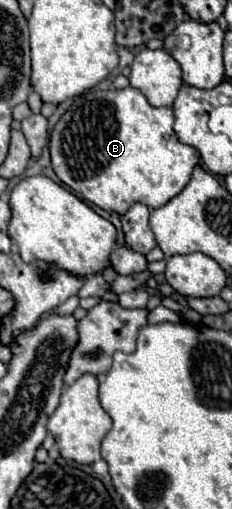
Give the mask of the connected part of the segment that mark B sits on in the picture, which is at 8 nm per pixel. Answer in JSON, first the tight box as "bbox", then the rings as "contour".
{"bbox":[49,86,199,214],"contour":[[[133,86],[123,90],[89,90],[75,98],[71,108],[61,116],[51,132],[49,150],[53,170],[75,194],[107,212],[125,214],[137,202],[149,208],[159,208],[185,188],[193,168],[199,164],[197,150],[177,140],[173,120],[175,116],[171,108],[151,106],[143,92]]]}

